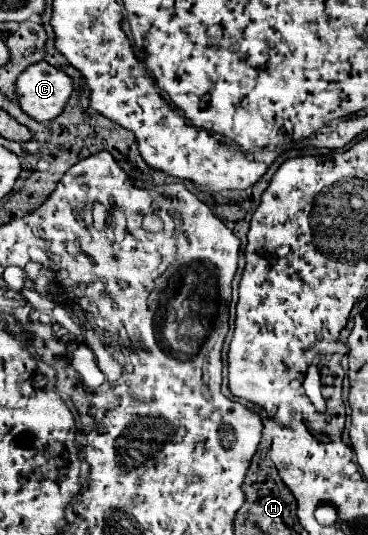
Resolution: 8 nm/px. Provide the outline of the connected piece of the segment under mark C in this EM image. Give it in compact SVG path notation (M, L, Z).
M46 62L28 66L26 72L16 78L18 104L36 122L56 118L64 110L72 90L72 80Z

